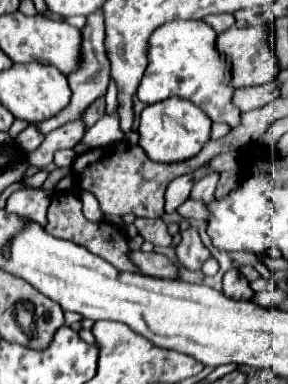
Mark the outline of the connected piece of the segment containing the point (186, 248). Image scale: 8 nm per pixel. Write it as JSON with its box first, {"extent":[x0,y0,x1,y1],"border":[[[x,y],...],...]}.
{"extent":[176,226,210,270],"border":[[[190,226],[188,230],[182,232],[182,242],[176,246],[176,250],[178,250],[180,266],[190,268],[190,270],[200,270],[202,262],[206,258],[210,258],[210,252],[202,244],[202,240],[198,236],[198,230],[194,226]]]}

